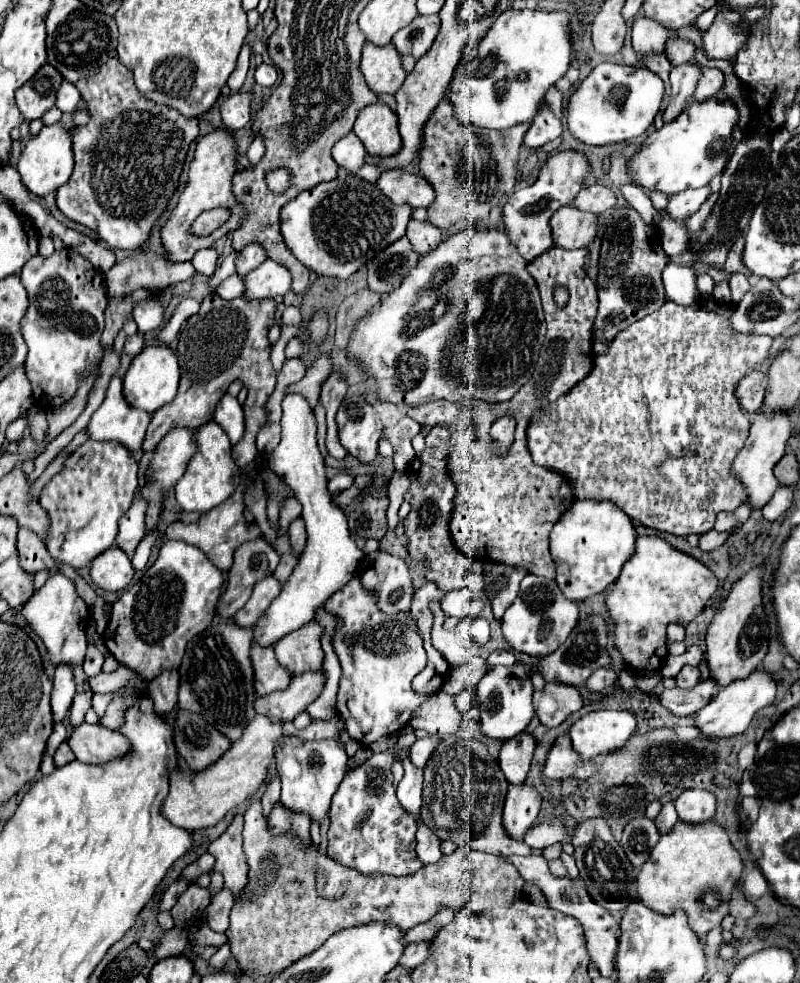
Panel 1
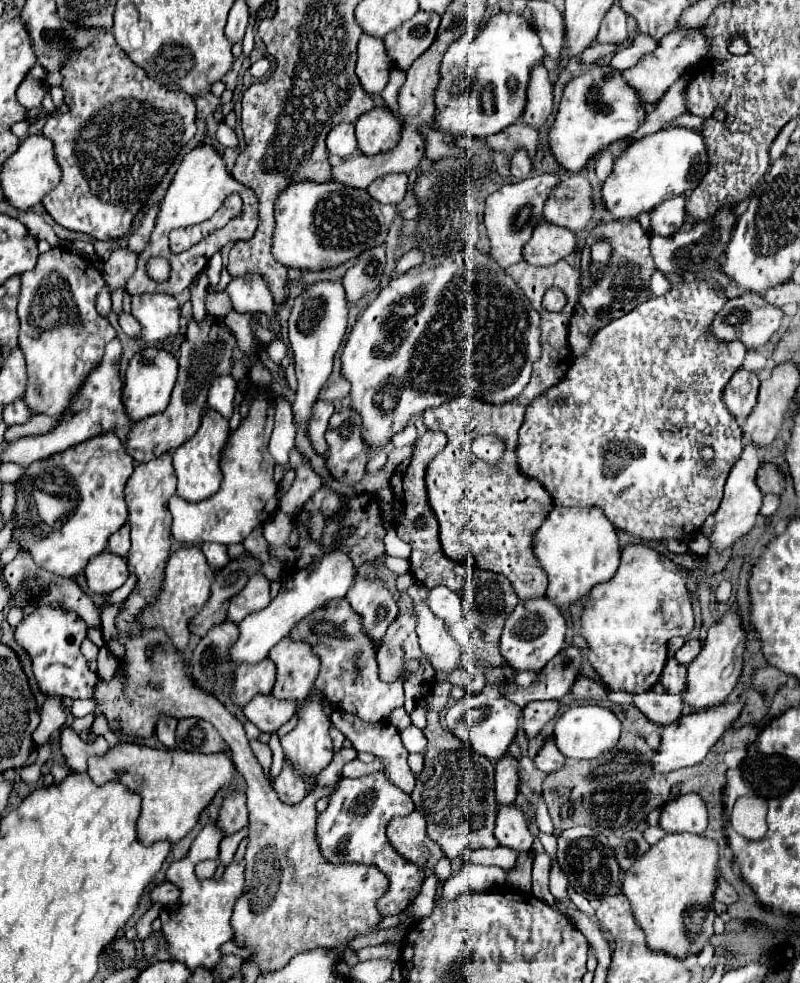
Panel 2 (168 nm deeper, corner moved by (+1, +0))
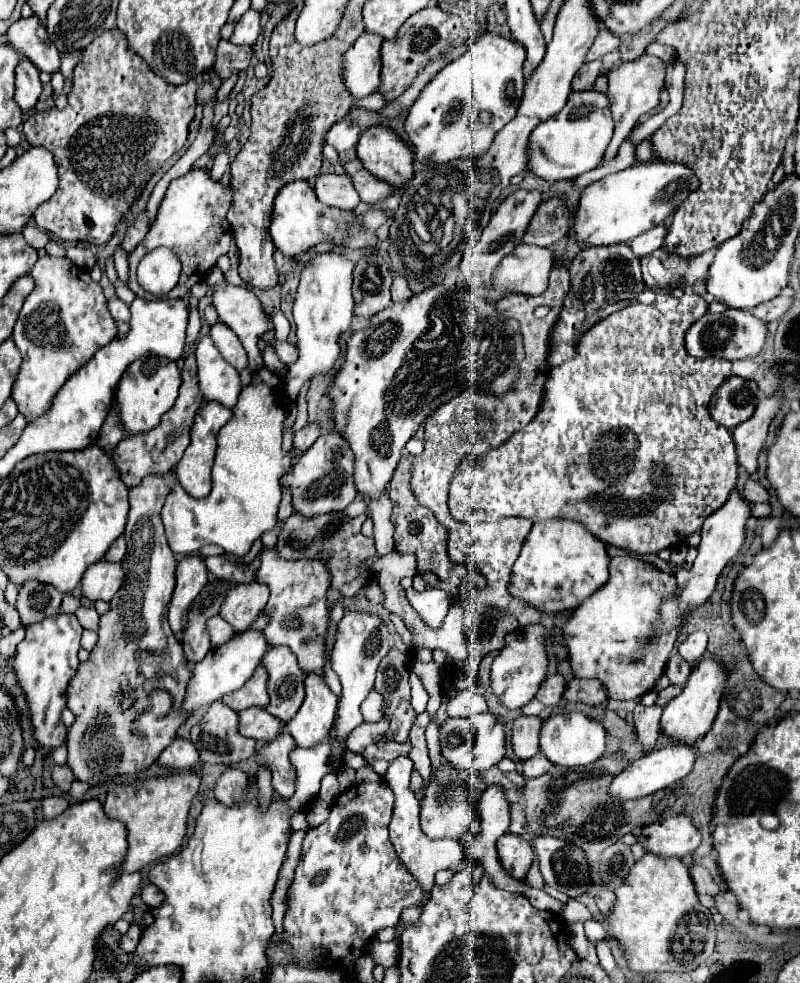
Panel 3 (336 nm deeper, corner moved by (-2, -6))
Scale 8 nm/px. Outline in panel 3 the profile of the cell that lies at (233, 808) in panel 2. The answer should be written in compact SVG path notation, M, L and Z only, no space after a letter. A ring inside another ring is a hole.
M228 767L216 781L216 787L214 787L216 799L224 805L238 803L246 791L246 785L248 785L248 775L240 769Z

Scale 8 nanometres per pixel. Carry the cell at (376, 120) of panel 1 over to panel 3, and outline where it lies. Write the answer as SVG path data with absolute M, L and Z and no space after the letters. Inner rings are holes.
M370 127L362 133L356 155L380 181L396 189L414 177L414 155L408 145L388 127Z

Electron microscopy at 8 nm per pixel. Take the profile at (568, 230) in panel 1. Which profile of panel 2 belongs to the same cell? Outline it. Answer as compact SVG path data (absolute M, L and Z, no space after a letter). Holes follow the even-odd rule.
M541 221L525 245L525 261L531 265L551 265L573 253L577 235L571 229Z

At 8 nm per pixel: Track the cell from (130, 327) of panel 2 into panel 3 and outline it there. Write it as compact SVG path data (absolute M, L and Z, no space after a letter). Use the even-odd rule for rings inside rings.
M112 295L108 299L108 311L112 313L112 317L116 321L130 321L130 309L128 309L128 305L122 299L118 299L116 295Z

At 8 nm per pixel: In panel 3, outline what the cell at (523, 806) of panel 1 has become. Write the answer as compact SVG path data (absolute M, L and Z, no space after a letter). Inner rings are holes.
M504 833L498 843L498 859L508 875L522 881L530 869L530 863L534 859L532 847L528 847L528 841L514 833Z

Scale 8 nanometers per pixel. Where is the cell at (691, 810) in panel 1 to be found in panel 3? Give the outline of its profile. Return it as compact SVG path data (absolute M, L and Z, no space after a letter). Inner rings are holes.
M688 815L666 817L662 821L642 827L642 835L636 835L636 841L658 857L686 857L692 855L700 845L700 831L696 831Z

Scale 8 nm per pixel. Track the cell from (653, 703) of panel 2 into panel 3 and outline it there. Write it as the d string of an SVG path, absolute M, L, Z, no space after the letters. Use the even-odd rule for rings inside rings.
M638 703L634 709L634 729L644 751L654 749L660 737L660 715L662 715L662 707L656 705L644 707Z

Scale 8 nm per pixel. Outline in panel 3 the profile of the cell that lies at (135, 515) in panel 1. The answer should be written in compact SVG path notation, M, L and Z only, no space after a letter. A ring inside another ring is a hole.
M120 535L120 537L110 545L110 549L106 551L104 559L106 559L106 561L116 561L116 563L120 563L120 561L124 559L124 555L126 555L126 541L124 541L124 537Z

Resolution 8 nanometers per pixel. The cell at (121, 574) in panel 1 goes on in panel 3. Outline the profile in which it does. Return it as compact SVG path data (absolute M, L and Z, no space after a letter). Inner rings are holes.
M98 561L90 565L82 577L82 595L90 601L110 601L122 587L124 571L120 563Z

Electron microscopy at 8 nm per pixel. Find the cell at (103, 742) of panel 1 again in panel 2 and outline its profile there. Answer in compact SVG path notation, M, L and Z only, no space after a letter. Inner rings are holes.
M117 743L113 747L109 747L107 753L93 755L87 759L87 775L97 785L117 779L117 781L123 781L129 789L139 789L137 777L141 777L143 785L141 785L139 793L143 797L143 805L141 805L141 817L139 817L139 825L137 825L139 841L145 845L163 841L163 839L175 843L175 841L183 839L197 825L201 813L211 805L213 797L223 787L231 785L231 781L235 777L235 763L229 755L221 755L221 753L203 755L203 753L187 753L187 751L179 751L179 749L151 749L147 745L137 745L137 743Z

